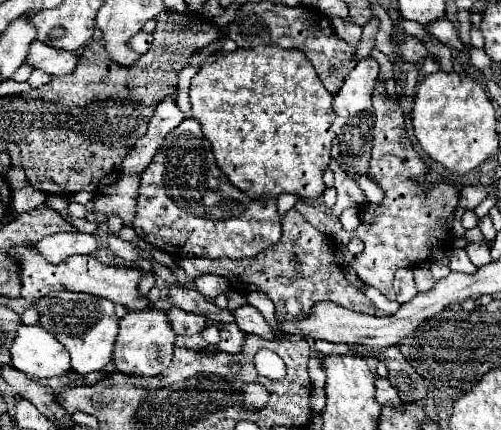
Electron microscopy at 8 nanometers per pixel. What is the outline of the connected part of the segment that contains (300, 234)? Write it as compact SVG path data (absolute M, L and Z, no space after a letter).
M292 208L282 222L280 242L260 252L260 256L252 256L244 260L182 258L180 266L190 278L196 278L202 274L216 274L216 276L226 278L236 292L250 294L254 290L260 290L268 294L276 306L278 322L310 316L312 304L316 302L334 302L350 310L368 310L372 306L372 300L364 294L360 286L350 284L344 278L344 272L340 264L336 262L334 254L336 254L334 240L326 234L320 234L320 230L316 230L310 222L304 220L304 216L298 210Z

